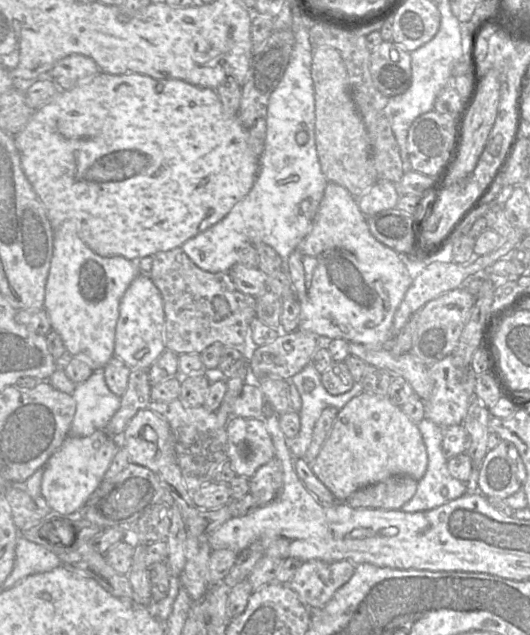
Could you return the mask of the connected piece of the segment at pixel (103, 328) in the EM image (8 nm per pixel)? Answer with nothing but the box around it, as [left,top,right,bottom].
[44,221,142,371]

